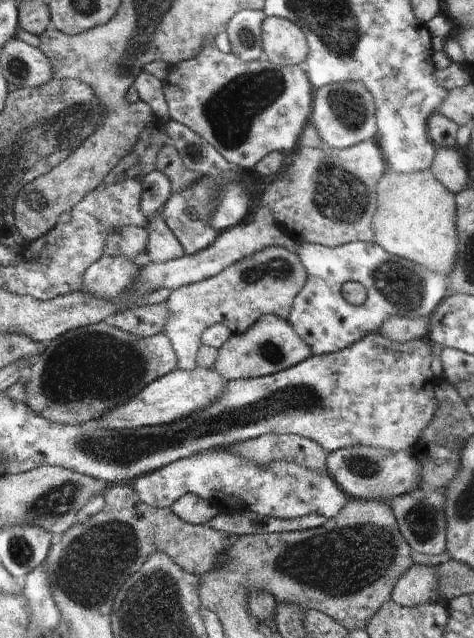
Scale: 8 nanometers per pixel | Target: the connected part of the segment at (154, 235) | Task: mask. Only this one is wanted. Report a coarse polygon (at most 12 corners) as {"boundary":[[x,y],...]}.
{"boundary":[[163,211],[145,228],[146,261],[185,256],[164,222]]}

